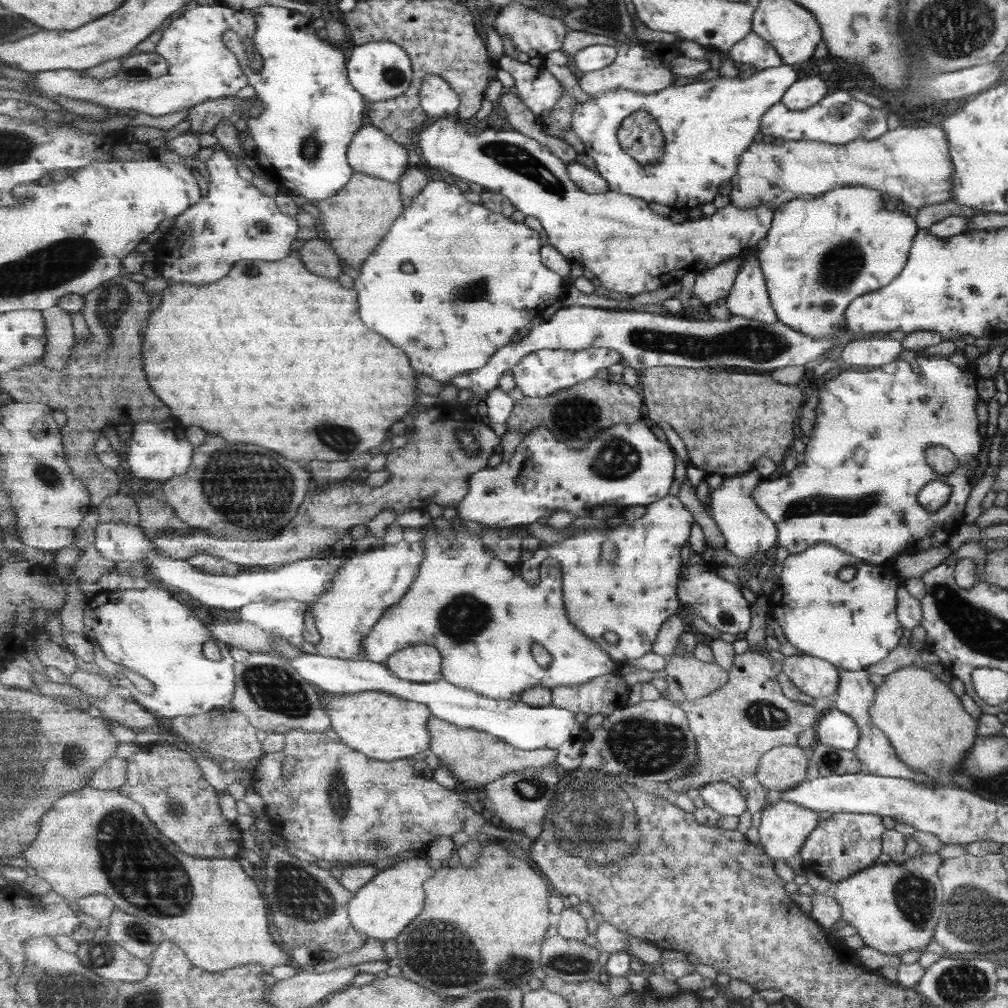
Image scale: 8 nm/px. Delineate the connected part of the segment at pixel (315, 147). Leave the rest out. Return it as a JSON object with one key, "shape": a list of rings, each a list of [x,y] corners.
{"shape":[[[264,5],[256,7],[252,10],[255,20],[257,21],[257,29],[254,34],[254,49],[264,58],[264,66],[260,72],[254,72],[250,66],[251,58],[246,51],[246,45],[240,40],[240,38],[234,36],[232,40],[228,40],[226,36],[226,44],[228,48],[232,50],[239,57],[239,64],[243,65],[244,72],[247,73],[248,80],[251,81],[251,85],[255,88],[256,96],[261,103],[262,108],[257,112],[253,113],[248,122],[250,126],[251,135],[257,144],[257,149],[253,155],[253,161],[257,165],[257,170],[266,174],[268,178],[271,178],[279,186],[286,187],[295,196],[302,196],[310,199],[313,202],[321,202],[322,200],[331,199],[334,196],[339,195],[343,188],[348,186],[354,175],[357,173],[354,166],[352,166],[349,150],[352,144],[352,140],[355,139],[356,134],[362,130],[366,124],[366,114],[369,110],[369,100],[367,96],[364,96],[363,92],[355,87],[355,84],[351,81],[351,76],[349,75],[348,58],[344,54],[344,46],[336,45],[330,40],[323,40],[318,36],[318,30],[314,26],[314,19],[309,18],[302,14],[302,12],[297,12],[296,10],[290,10],[290,8],[282,8],[282,6],[270,6]]]}

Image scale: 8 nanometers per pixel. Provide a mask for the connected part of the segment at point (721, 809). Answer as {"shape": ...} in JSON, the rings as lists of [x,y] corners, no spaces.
{"shape":[[[731,781],[708,783],[699,792],[705,804],[722,816],[740,817],[747,810],[747,799]]]}

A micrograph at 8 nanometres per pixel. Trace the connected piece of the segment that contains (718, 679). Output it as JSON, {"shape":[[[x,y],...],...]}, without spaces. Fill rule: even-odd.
{"shape":[[[672,654],[668,658],[666,673],[669,696],[674,703],[700,699],[727,684],[728,674],[718,663],[700,660],[698,657]]]}

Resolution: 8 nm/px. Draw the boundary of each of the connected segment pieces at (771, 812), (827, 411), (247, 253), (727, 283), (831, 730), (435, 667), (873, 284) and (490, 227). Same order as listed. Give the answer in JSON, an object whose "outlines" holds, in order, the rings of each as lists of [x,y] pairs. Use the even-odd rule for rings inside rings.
{"outlines":[[[[786,800],[768,804],[761,812],[759,846],[771,859],[786,861],[798,856],[808,835],[819,824],[815,811]]],[[[922,354],[916,357],[916,362],[919,371],[914,371],[906,360],[899,358],[881,367],[843,370],[820,388],[804,464],[797,466],[787,477],[762,479],[752,489],[756,504],[776,525],[778,547],[787,548],[789,554],[796,554],[825,542],[865,563],[879,565],[900,552],[916,554],[946,544],[956,532],[964,517],[972,486],[970,479],[978,465],[976,455],[983,442],[976,414],[977,376],[964,372],[942,356]],[[930,445],[942,446],[953,452],[960,466],[949,475],[936,473],[927,465],[924,456],[924,449]],[[858,448],[866,452],[862,462],[854,460],[854,452]],[[932,480],[946,482],[952,492],[942,508],[930,512],[918,504],[918,490]]],[[[217,147],[215,153],[208,159],[207,168],[211,183],[209,195],[198,204],[190,207],[178,216],[176,225],[170,230],[168,252],[164,256],[164,278],[168,284],[194,282],[194,284],[210,284],[222,278],[228,278],[231,270],[241,261],[271,261],[276,263],[287,260],[290,252],[298,247],[300,222],[297,216],[289,216],[280,210],[275,198],[266,196],[254,182],[249,182],[240,176],[238,165],[240,160],[226,148]]],[[[741,252],[732,260],[700,272],[693,286],[693,296],[700,298],[704,304],[709,304],[719,298],[726,298],[732,289],[732,285],[734,285],[739,267],[743,266],[741,262],[748,252]]],[[[829,710],[820,715],[815,727],[820,745],[854,751],[861,742],[860,725],[840,710]]],[[[418,644],[404,648],[387,660],[391,672],[416,683],[430,683],[443,680],[444,654],[432,644]]],[[[856,185],[835,188],[816,197],[795,199],[775,209],[770,230],[753,251],[762,266],[778,321],[815,340],[833,338],[837,346],[845,347],[853,341],[843,330],[846,307],[856,297],[881,289],[900,275],[919,230],[914,218],[904,211],[893,210],[891,203],[878,190]]],[[[442,179],[432,180],[395,223],[391,234],[384,238],[383,243],[380,244],[371,259],[364,264],[361,270],[362,276],[355,280],[354,288],[359,292],[364,322],[368,322],[368,326],[378,330],[380,334],[388,336],[394,344],[400,344],[400,348],[404,348],[408,352],[416,370],[422,370],[424,374],[436,378],[444,385],[450,384],[456,375],[478,371],[488,366],[492,357],[500,349],[512,343],[516,334],[522,335],[532,328],[534,318],[541,317],[544,310],[548,310],[552,304],[562,301],[568,290],[568,283],[561,274],[551,270],[543,262],[543,248],[540,232],[530,228],[528,224],[524,224],[521,217],[514,218],[500,212],[493,212],[483,203],[470,202],[457,185],[452,186]]]]}

